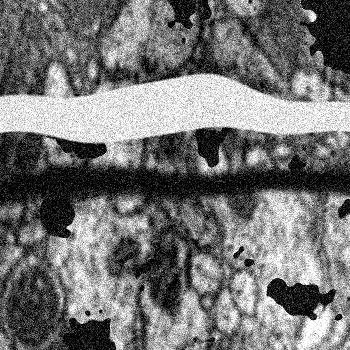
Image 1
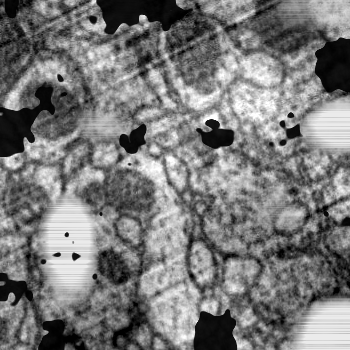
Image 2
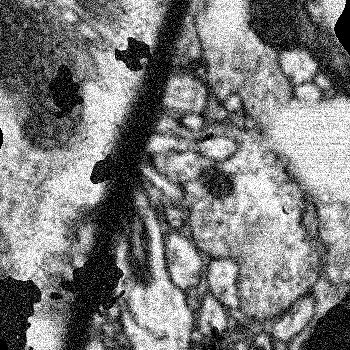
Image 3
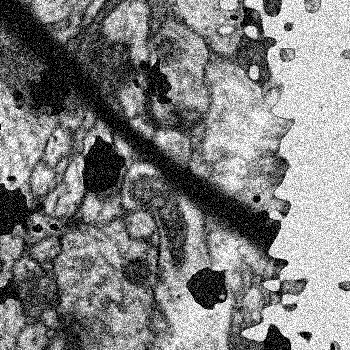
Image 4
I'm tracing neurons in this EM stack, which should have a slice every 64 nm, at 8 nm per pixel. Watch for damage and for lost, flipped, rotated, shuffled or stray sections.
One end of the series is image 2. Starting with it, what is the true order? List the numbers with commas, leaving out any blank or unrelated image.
2, 4, 3, 1

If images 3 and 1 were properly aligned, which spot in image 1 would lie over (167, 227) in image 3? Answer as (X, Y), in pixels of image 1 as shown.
(198, 242)

